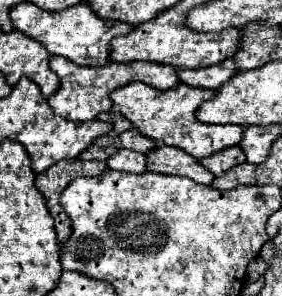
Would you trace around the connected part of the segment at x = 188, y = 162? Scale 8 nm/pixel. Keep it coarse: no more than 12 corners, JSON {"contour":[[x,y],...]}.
{"contour":[[159,144],[147,170],[211,184],[213,174],[187,152]]}

